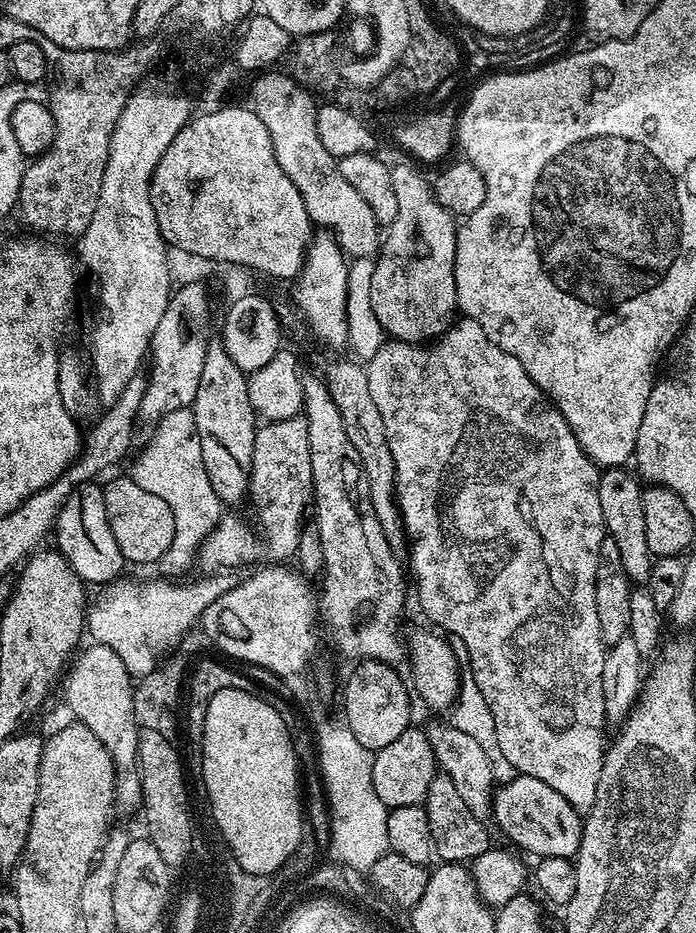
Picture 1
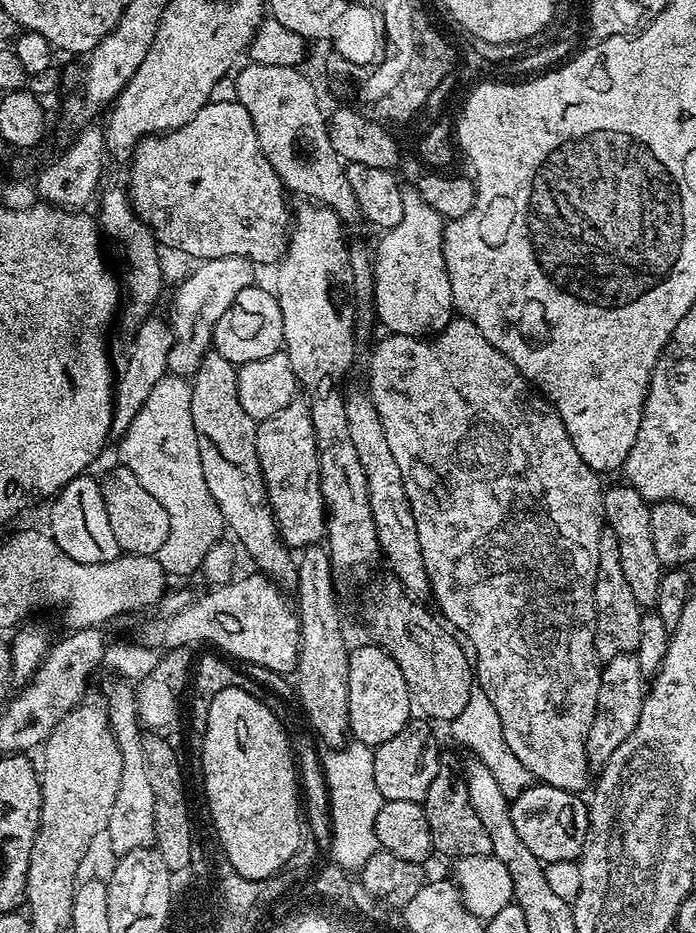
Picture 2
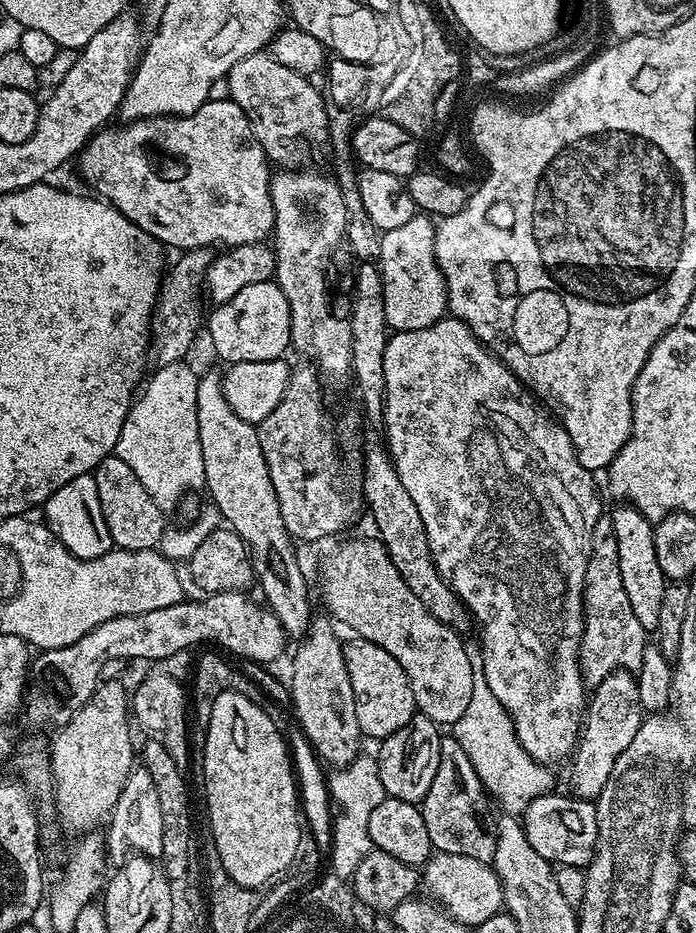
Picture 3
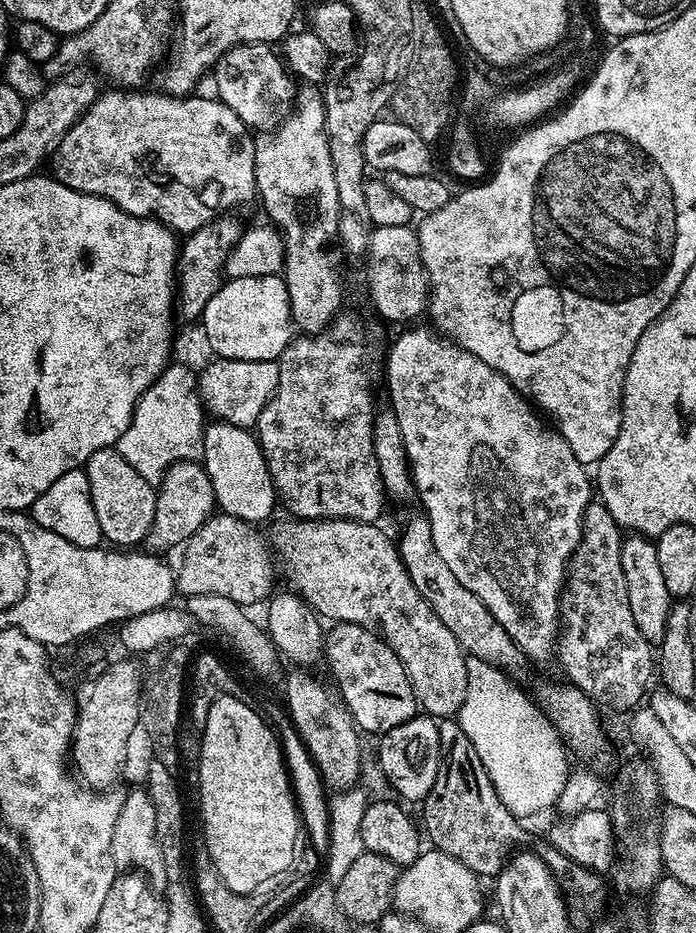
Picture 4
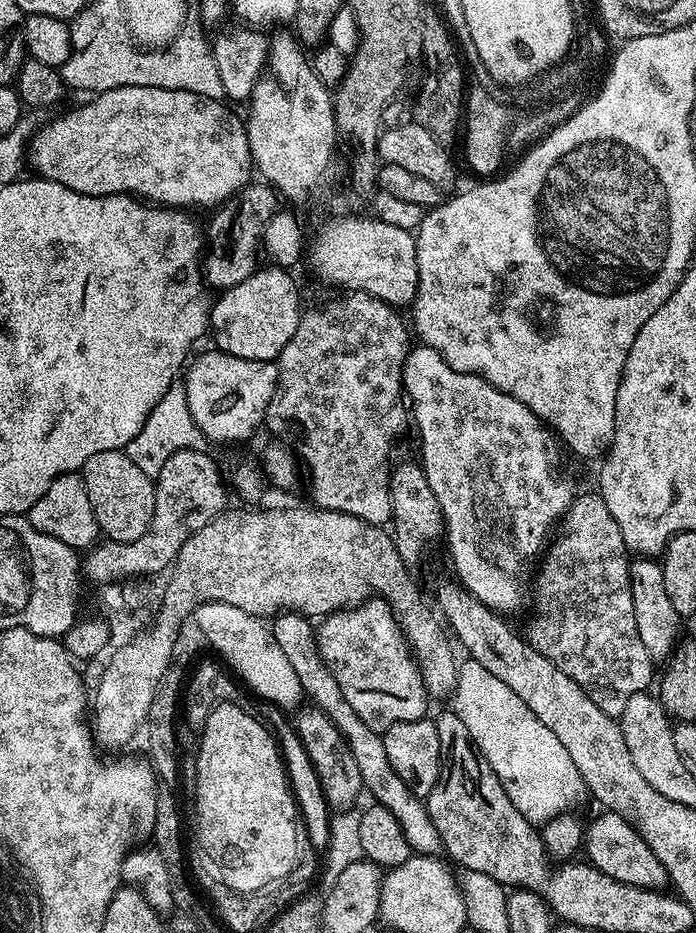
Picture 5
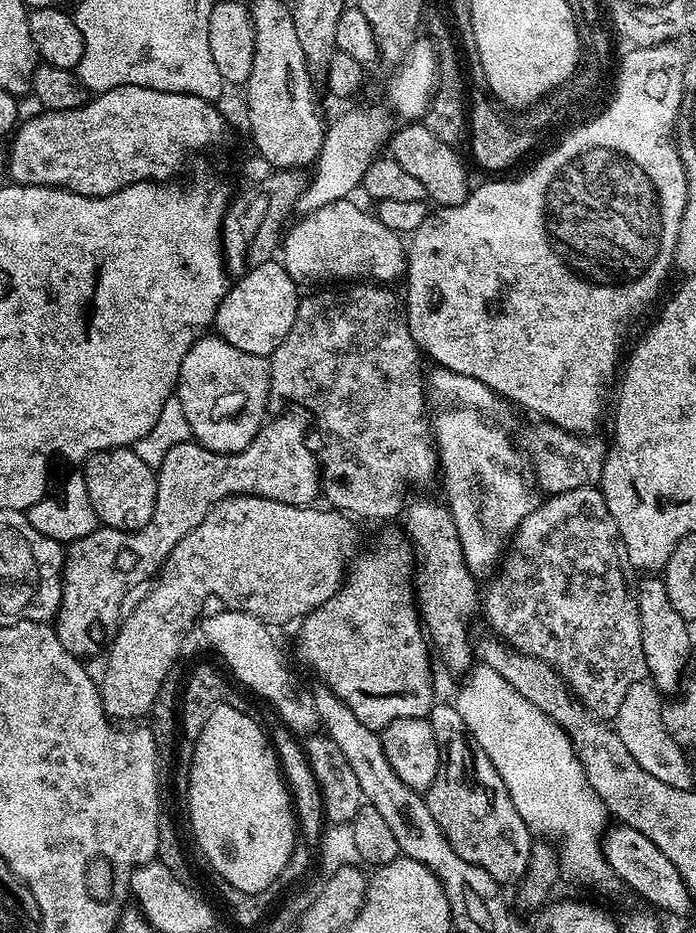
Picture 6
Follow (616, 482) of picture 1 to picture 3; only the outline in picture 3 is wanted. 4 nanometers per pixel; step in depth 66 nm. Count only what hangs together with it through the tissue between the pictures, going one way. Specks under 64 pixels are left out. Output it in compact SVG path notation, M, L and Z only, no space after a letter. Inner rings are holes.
M623 502L615 505L616 509L610 512L614 526L614 538L618 542L618 570L622 570L622 586L626 589L630 606L634 606L634 615L646 630L655 630L658 626L658 610L662 607L665 578L662 566L658 566L658 554L654 551L654 534L656 529L653 521L646 519L638 509Z

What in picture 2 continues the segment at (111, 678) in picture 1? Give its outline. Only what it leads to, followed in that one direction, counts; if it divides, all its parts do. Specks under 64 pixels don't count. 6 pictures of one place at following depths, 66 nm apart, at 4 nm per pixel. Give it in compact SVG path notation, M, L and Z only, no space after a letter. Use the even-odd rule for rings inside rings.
M123 678L113 679L108 688L106 711L118 750L122 754L122 779L118 782L118 798L114 798L114 810L110 810L110 822L106 840L112 843L117 857L130 850L150 848L156 843L156 814L154 810L154 786L150 786L150 774L146 774L146 758L142 754L142 728L140 715L136 713L136 690Z

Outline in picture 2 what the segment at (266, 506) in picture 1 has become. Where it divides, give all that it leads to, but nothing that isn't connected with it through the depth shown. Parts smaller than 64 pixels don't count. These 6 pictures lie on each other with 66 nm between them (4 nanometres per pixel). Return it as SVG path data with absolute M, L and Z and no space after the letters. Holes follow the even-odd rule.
M297 398L278 410L278 414L259 421L256 426L256 449L268 501L284 543L292 550L320 544L326 536L326 509L320 489L316 435L307 403Z

